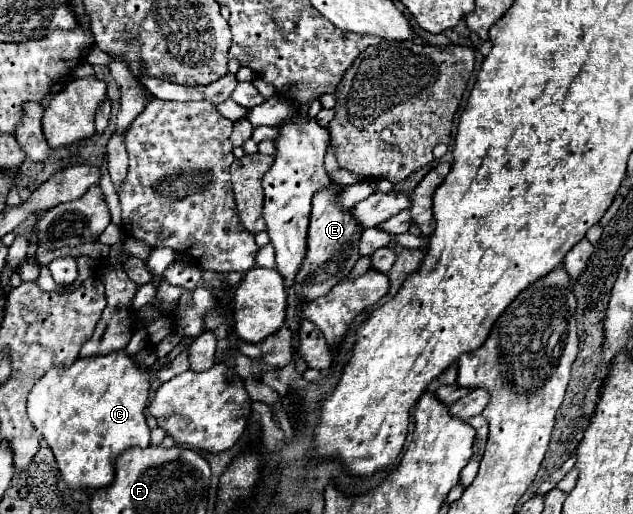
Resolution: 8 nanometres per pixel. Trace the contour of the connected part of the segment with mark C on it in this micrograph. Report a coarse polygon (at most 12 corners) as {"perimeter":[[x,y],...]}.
{"perimeter":[[125,349],[51,367],[27,411],[71,489],[149,445]]}

